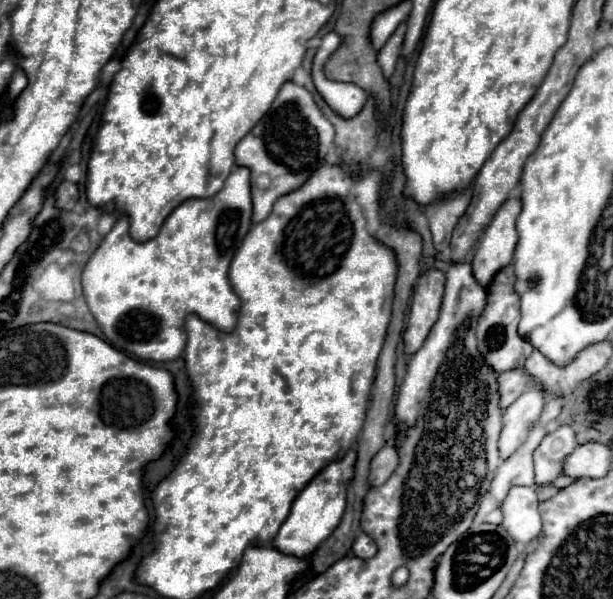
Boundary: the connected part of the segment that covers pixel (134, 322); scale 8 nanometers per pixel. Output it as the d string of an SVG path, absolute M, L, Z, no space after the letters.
M235 166L225 180L223 190L211 198L191 198L177 206L163 222L159 234L147 242L135 242L129 236L129 220L119 214L111 232L101 240L83 268L83 294L103 334L115 348L135 354L149 362L169 362L185 350L185 316L197 314L201 320L219 330L233 330L237 322L239 298L229 282L231 258L251 228L251 172L245 166Z

